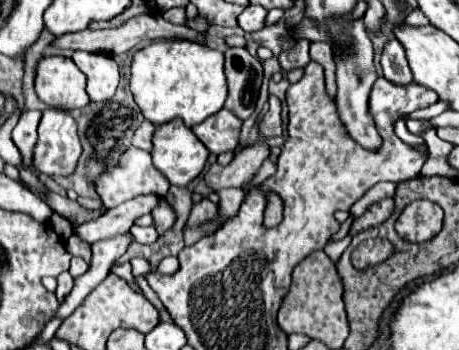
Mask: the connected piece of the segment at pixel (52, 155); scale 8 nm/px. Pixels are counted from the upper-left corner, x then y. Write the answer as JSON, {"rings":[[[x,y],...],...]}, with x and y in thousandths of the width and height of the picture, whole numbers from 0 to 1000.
{"rings":[[[96,314],[70,440],[74,480],[100,503],[153,503],[166,486],[174,440],[179,411],[166,343],[139,314]]]}

